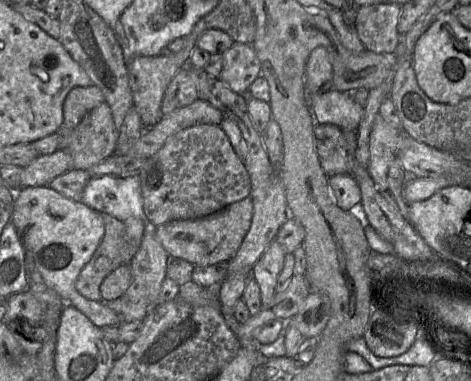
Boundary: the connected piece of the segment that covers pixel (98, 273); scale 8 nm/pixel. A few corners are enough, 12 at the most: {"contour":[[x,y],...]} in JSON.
{"contour":[[100,214],[104,236],[75,282],[76,290],[102,300],[100,285],[121,265],[124,222]]}

